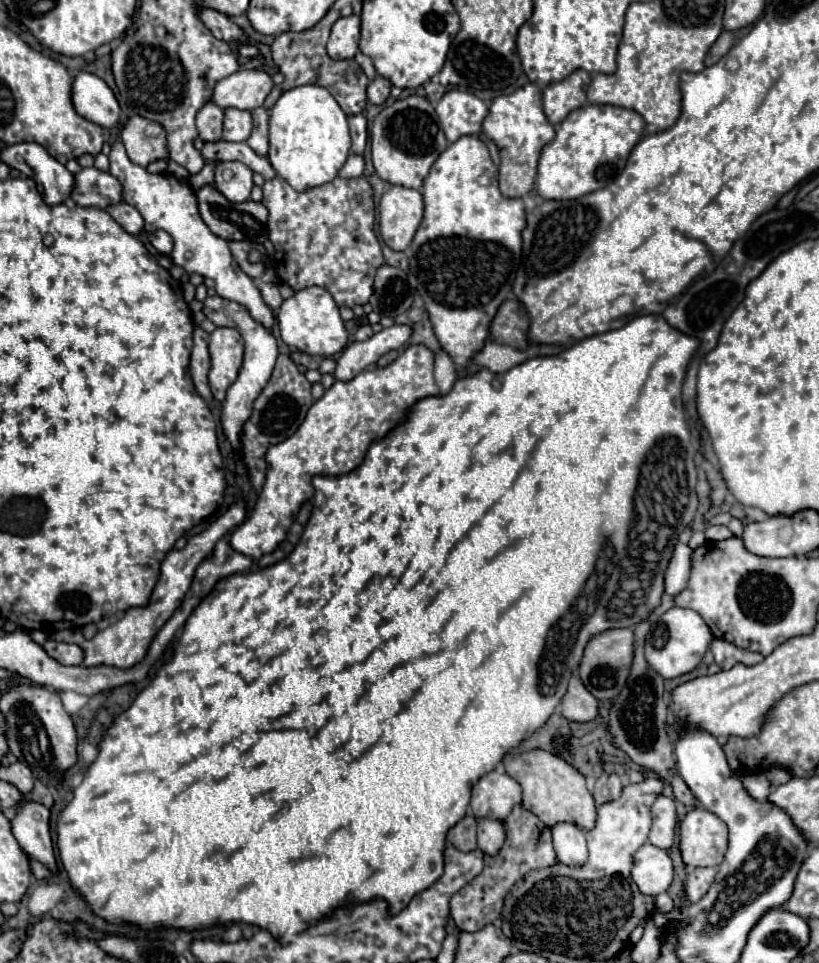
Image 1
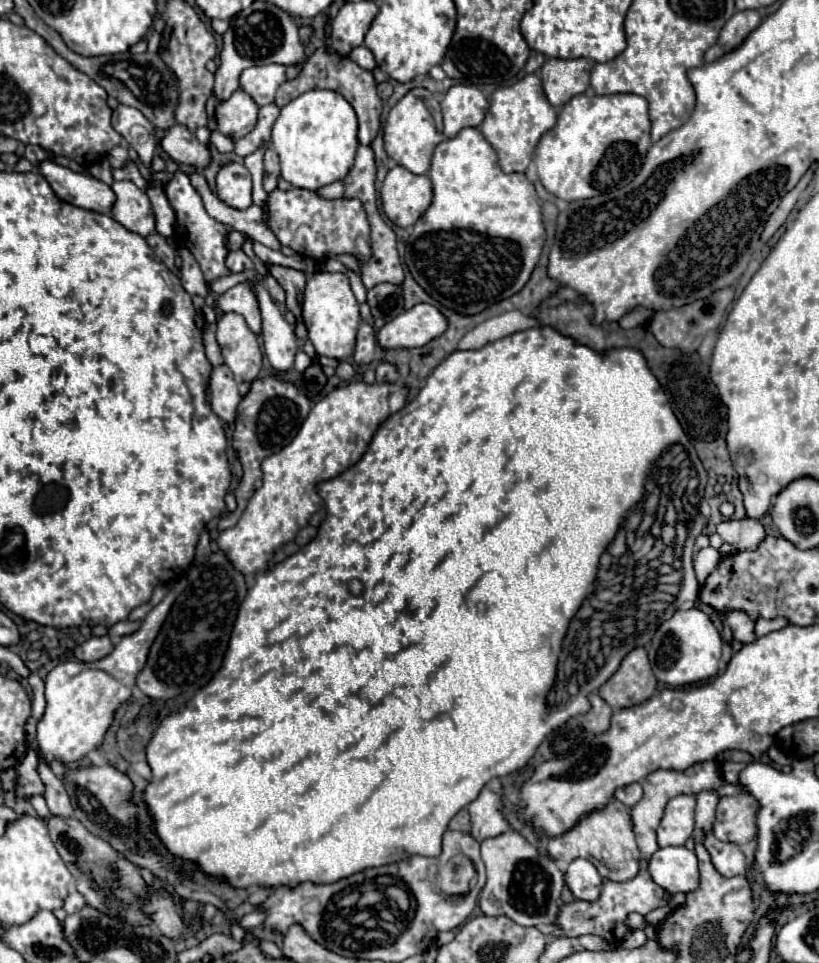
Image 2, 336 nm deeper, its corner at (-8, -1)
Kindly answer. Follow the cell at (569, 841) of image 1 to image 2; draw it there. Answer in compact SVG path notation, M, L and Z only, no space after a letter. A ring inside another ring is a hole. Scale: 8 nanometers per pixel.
M574 859L566 867L566 885L572 891L574 899L582 901L596 901L602 889L602 877L598 875L596 867L586 859Z

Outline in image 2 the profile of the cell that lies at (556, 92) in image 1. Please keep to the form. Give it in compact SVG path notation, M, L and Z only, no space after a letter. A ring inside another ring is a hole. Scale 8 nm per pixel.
M548 57L540 69L542 87L554 107L566 105L574 95L580 95L590 85L592 59L556 59Z

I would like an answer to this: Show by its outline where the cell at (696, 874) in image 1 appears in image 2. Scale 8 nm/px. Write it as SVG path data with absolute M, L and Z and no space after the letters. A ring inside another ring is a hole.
M708 831L702 845L708 849L714 867L724 875L724 877L734 877L734 875L746 875L748 865L746 865L746 857L740 851L738 845L732 843L724 843L724 841L716 841L714 833Z

